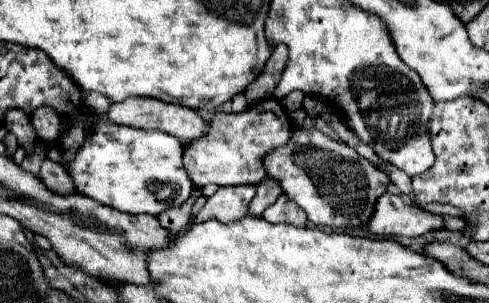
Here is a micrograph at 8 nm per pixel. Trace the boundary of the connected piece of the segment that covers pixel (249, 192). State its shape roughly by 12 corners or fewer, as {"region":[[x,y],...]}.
{"region":[[255,188],[217,190],[193,224],[211,218],[229,224],[249,214]]}

